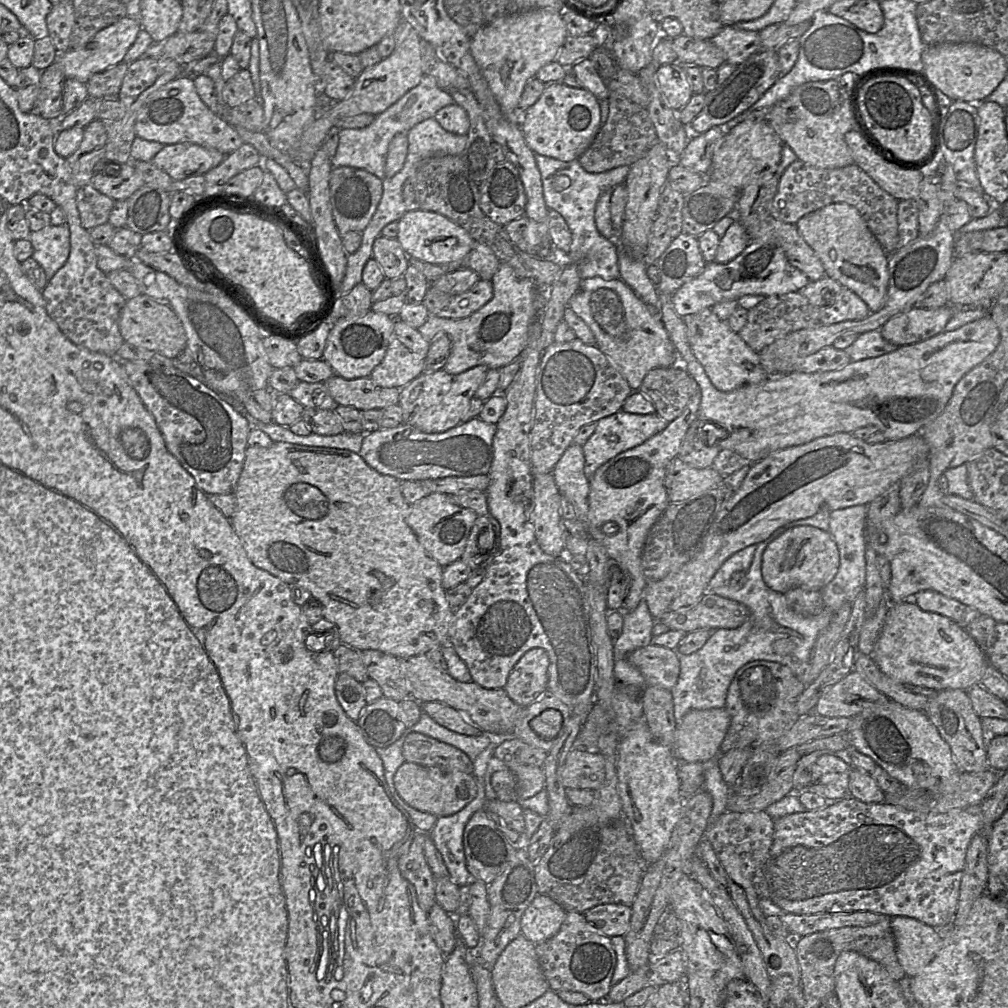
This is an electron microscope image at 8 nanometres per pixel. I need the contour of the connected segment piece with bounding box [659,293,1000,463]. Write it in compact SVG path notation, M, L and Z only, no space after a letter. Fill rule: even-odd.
M659 293L661 320L677 351L679 363L696 381L701 391L698 419L712 422L727 431L727 437L720 440L721 450L728 449L758 462L771 453L792 446L806 444L823 436L839 432L852 433L865 426L875 426L886 440L896 441L920 431L945 409L955 385L975 366L985 360L998 346L1000 331L988 313L984 317L967 323L953 331L942 331L926 340L902 345L882 356L851 361L835 371L770 376L759 384L739 387L730 392L718 390L710 381L703 366L692 352L687 334L687 325L672 303L672 295Z

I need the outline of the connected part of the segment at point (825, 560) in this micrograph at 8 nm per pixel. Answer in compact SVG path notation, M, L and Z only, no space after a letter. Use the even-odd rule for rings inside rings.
M796 526L786 530L765 548L761 574L770 589L782 594L795 587L821 590L833 580L839 564L839 551L829 531L813 526Z

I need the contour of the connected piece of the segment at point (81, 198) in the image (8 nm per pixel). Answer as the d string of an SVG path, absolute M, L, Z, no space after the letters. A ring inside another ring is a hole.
M90 183L78 188L76 205L83 227L91 230L108 222L114 201L99 192Z

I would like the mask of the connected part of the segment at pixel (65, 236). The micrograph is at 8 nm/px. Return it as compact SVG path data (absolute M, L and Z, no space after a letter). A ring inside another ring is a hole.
M66 223L49 225L39 231L30 231L27 239L33 246L32 258L43 268L49 281L69 257L69 227Z

